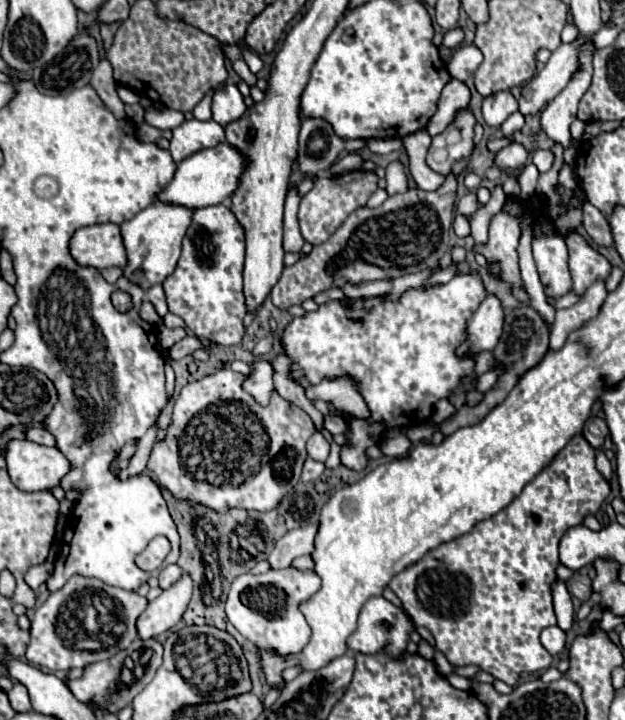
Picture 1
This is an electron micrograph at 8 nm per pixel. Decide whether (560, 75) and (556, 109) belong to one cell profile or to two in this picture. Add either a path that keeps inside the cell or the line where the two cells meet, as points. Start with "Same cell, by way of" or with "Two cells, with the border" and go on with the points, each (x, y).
Two cells, with the border (541, 114), (544, 107), (562, 89), (566, 88), (566, 85), (573, 77), (573, 72), (577, 72), (580, 46), (585, 42)

